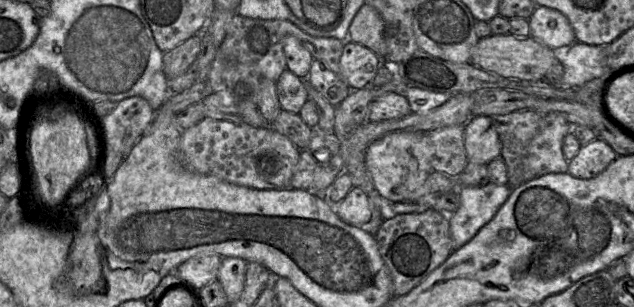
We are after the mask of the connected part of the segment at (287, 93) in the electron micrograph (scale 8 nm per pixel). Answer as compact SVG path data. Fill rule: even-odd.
M286 69L277 81L277 96L281 109L299 114L303 104L308 100L306 79L302 80Z

